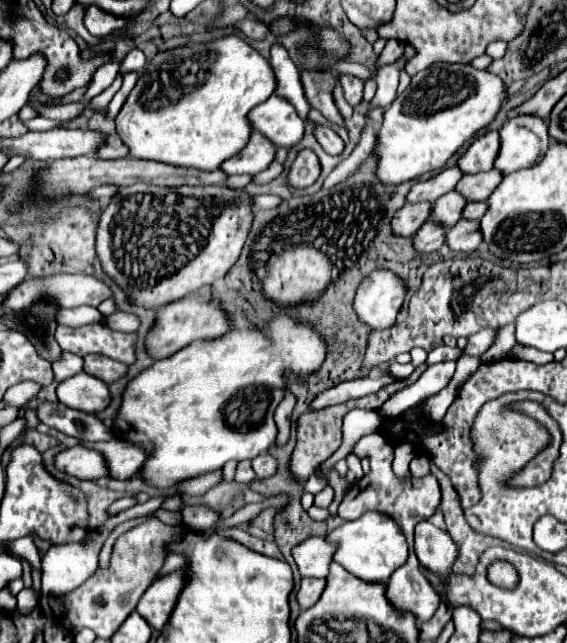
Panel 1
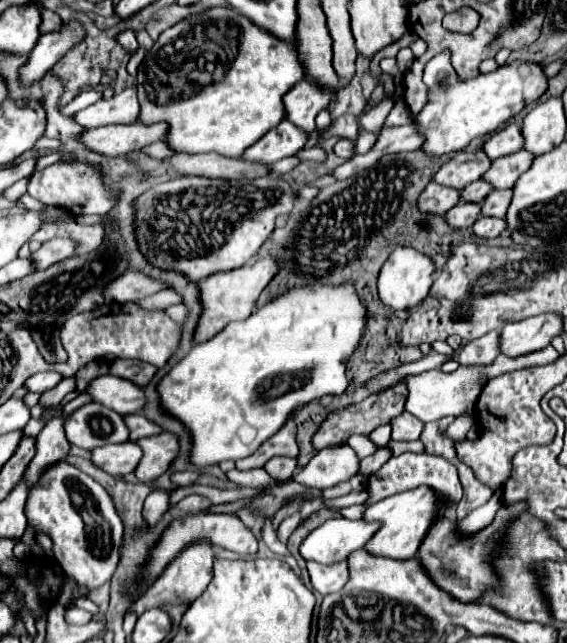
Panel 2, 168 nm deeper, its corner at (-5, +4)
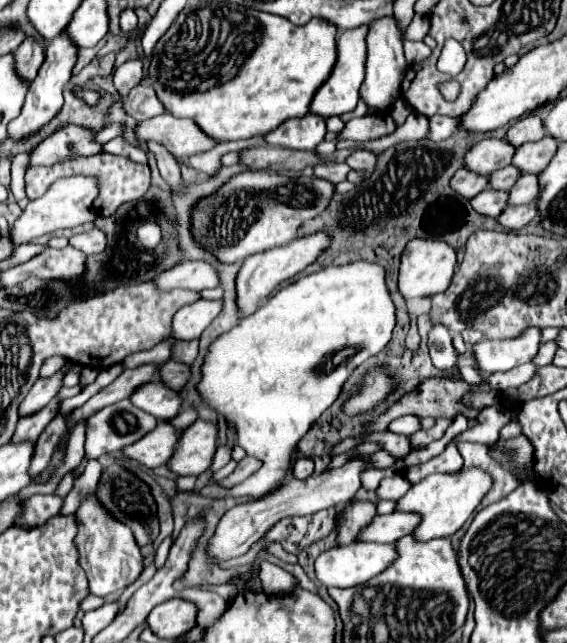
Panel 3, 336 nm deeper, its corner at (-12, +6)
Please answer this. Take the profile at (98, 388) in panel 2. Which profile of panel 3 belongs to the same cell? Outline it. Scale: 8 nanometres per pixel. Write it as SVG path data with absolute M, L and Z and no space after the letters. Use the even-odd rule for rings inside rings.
M146 383L146 385L136 387L130 395L130 401L138 409L152 413L160 421L176 417L180 411L180 405L182 405L178 393L168 389L162 383Z

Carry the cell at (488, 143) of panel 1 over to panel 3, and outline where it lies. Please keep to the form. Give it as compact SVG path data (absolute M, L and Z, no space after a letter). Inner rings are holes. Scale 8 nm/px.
M526 115L526 117L518 119L506 133L506 141L512 147L520 147L522 143L538 141L542 137L544 137L544 127L542 127L542 119L538 115Z

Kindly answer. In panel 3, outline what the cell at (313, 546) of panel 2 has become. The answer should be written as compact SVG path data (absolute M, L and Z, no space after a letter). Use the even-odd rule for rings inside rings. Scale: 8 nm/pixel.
M390 513L390 515L376 515L372 519L372 523L368 523L364 529L360 529L356 541L374 541L374 543L394 543L396 539L412 533L412 529L416 527L416 521L420 521L420 517L416 517L414 513Z

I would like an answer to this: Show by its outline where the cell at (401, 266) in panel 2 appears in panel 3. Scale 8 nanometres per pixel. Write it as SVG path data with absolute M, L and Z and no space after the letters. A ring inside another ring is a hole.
M430 239L408 241L400 259L400 273L398 273L400 295L408 301L416 297L432 297L436 293L444 293L452 281L454 265L456 265L456 253L450 245L444 245L442 241L430 241Z

